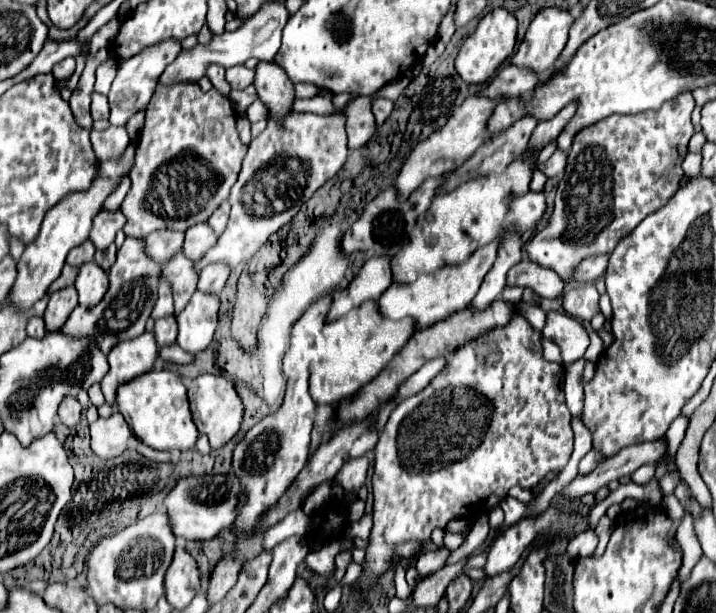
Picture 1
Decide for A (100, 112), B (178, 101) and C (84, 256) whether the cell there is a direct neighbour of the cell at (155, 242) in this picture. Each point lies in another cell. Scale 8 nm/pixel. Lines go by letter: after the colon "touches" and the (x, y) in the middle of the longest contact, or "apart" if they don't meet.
A: apart
B: touches (163, 229)
C: apart

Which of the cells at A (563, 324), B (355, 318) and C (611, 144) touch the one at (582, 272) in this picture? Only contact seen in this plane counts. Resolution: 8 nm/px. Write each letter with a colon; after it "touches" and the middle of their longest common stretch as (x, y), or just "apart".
A: apart
B: apart
C: touches (582, 260)

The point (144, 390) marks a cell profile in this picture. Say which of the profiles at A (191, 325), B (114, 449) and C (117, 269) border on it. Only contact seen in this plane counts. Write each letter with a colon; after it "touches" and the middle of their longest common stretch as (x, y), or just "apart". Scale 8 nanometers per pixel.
A: apart
B: touches (125, 422)
C: apart

